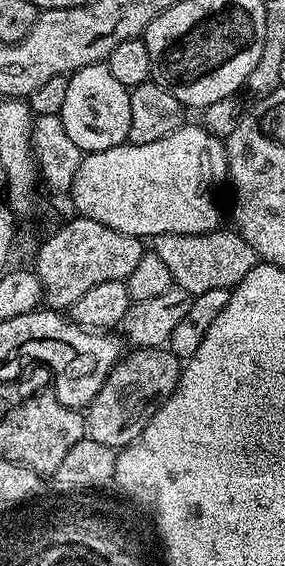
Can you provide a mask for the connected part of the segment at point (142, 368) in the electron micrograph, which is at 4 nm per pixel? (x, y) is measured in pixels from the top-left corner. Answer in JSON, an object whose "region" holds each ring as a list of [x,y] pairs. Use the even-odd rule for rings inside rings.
{"region":[[[136,348],[133,354],[125,353],[106,376],[98,396],[83,411],[84,433],[113,448],[131,446],[143,432],[148,419],[156,415],[156,409],[176,391],[180,382],[181,359],[168,348],[146,350]]]}

